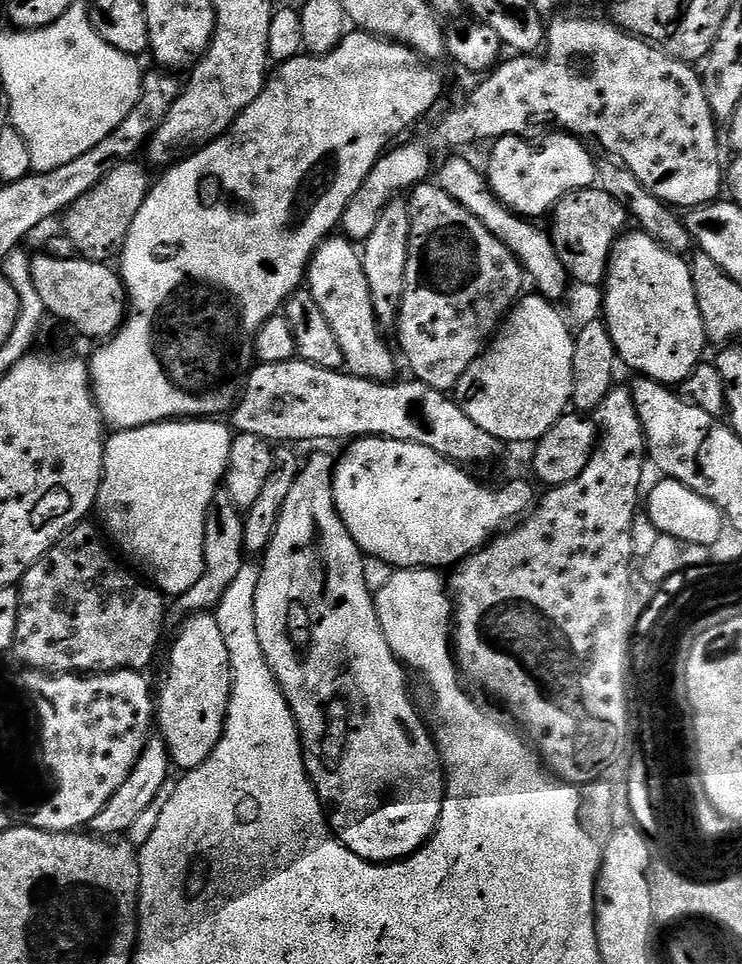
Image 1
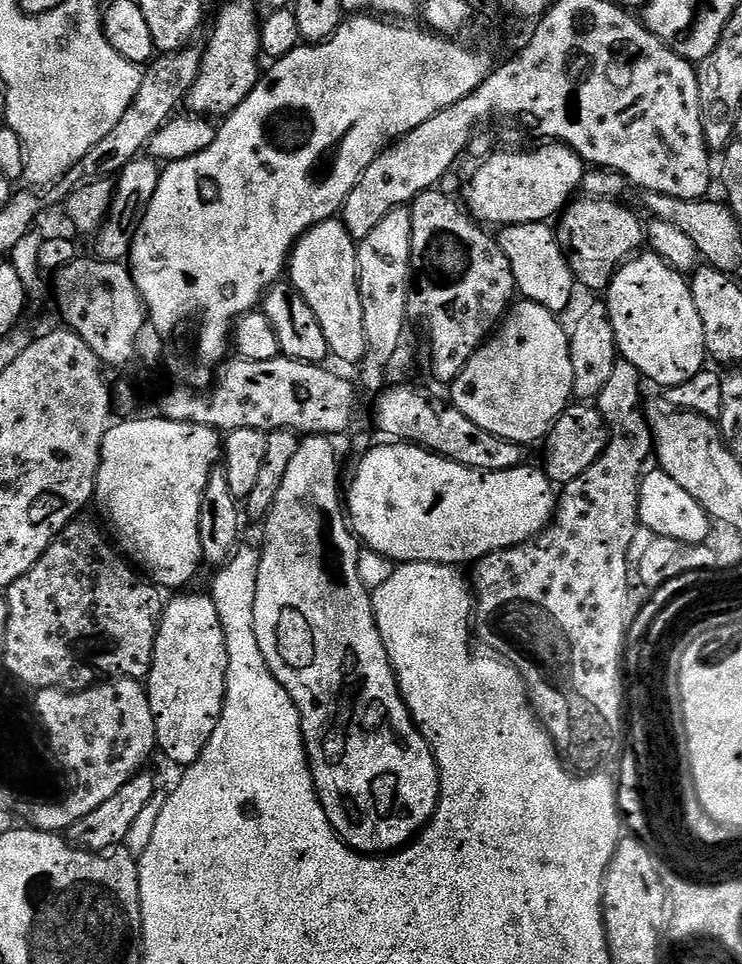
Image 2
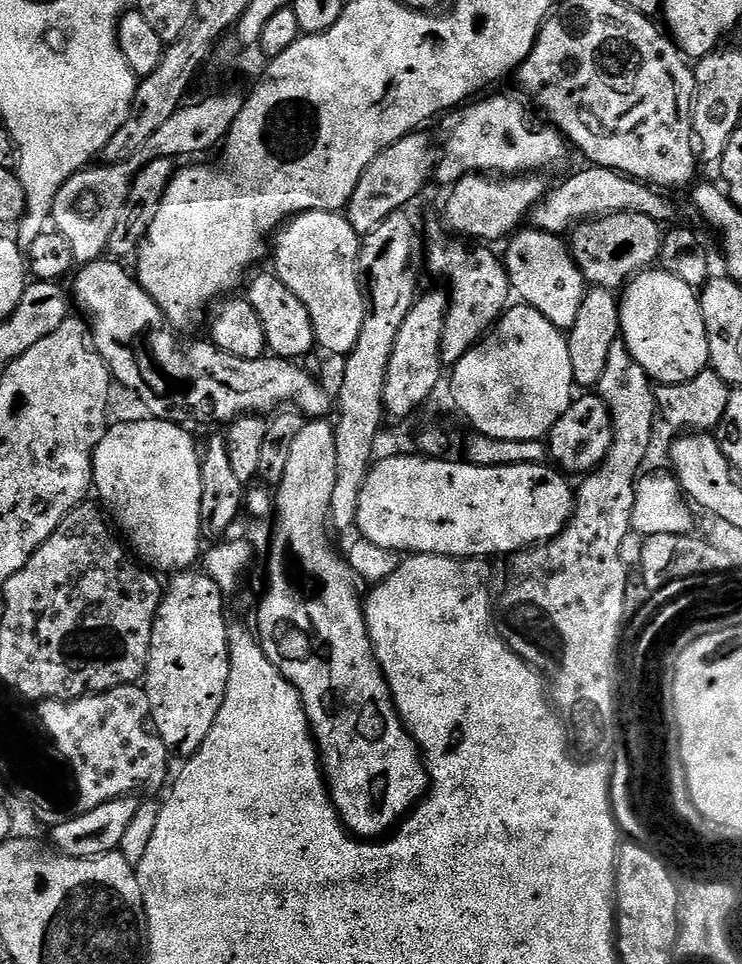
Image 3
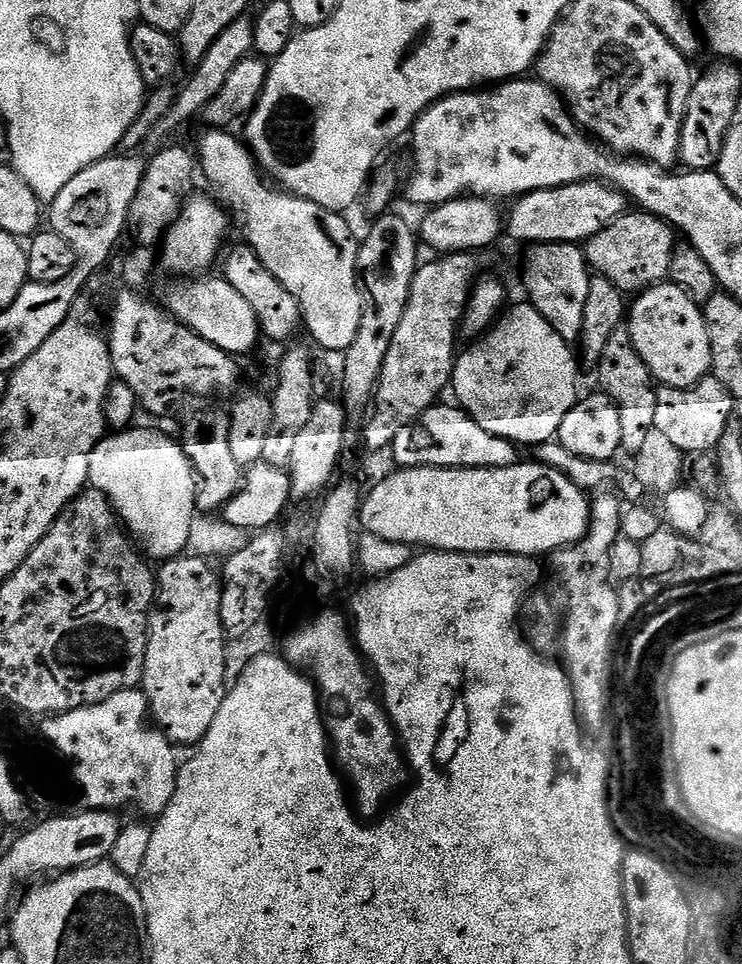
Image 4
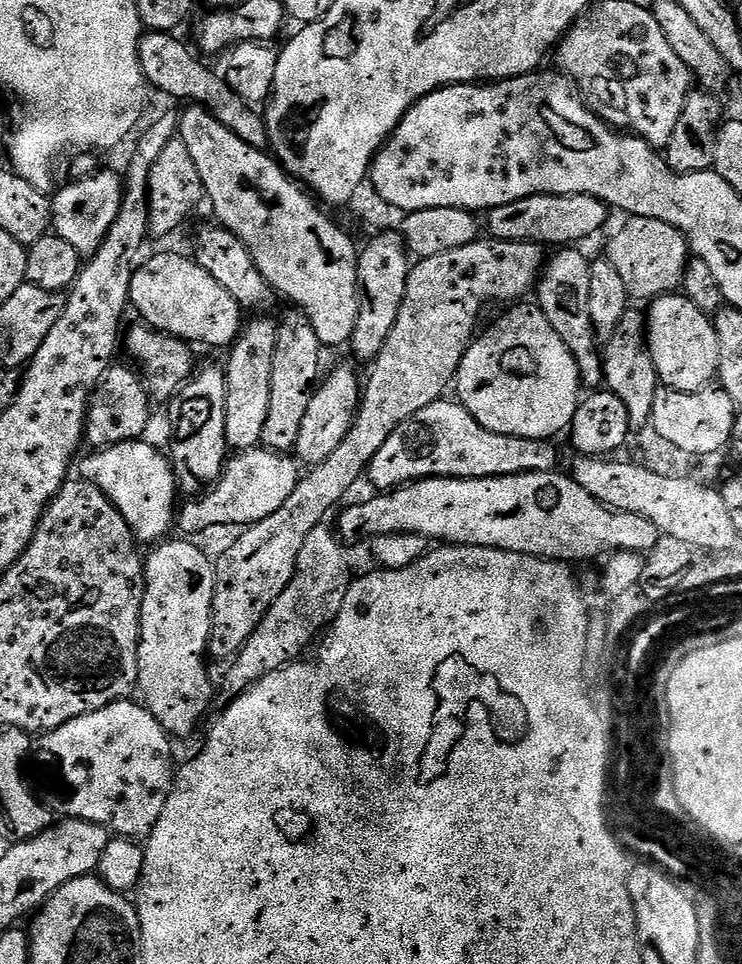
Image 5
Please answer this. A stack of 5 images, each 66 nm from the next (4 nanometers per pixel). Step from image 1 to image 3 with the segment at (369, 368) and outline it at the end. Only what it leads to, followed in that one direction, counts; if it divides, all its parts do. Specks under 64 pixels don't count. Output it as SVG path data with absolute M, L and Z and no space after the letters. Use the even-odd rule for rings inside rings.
M305 212L295 217L275 237L275 240L275 275L279 276L283 284L290 286L290 290L294 290L294 294L298 294L302 306L306 306L306 310L310 310L310 322L314 326L317 345L321 349L324 347L326 351L340 356L339 358L347 358L358 342L358 334L362 334L364 303L360 289L360 275L356 269L360 262L362 237L354 230L354 226L350 226L347 215L340 212Z

